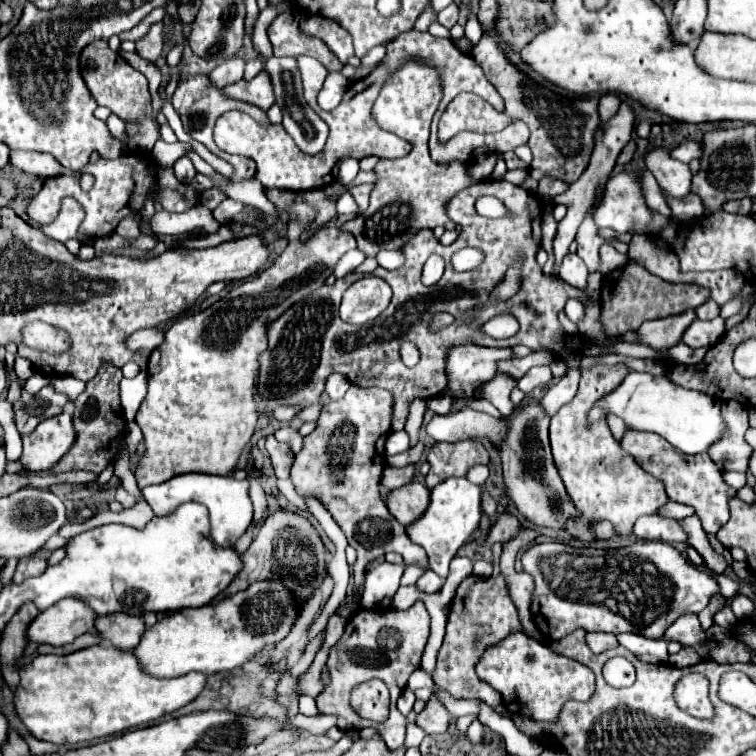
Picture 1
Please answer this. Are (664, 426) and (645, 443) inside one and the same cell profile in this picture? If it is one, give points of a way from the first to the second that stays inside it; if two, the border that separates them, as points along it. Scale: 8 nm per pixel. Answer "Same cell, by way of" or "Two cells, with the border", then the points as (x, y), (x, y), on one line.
Two cells, with the border (626, 429), (658, 434), (669, 444), (672, 444), (672, 447), (688, 455), (708, 453)

